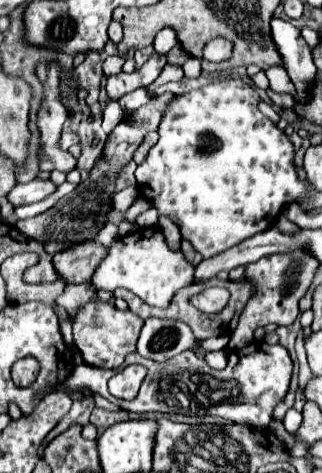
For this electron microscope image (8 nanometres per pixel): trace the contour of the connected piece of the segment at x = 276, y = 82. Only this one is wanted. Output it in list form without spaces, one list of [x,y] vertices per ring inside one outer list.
[[[273,66],[265,74],[269,78],[269,88],[271,90],[275,90],[275,92],[289,92],[291,94],[291,80],[289,80],[289,74],[285,72],[283,66]]]

